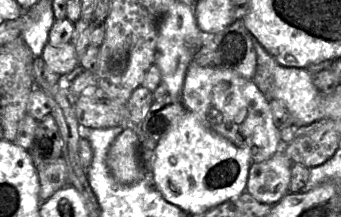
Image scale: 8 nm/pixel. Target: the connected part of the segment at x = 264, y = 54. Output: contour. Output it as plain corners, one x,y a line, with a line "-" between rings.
249,32
257,55
257,69
253,78
255,84
268,99
281,100
298,126
311,124
323,118
323,93
320,92
307,69
282,66
262,47

